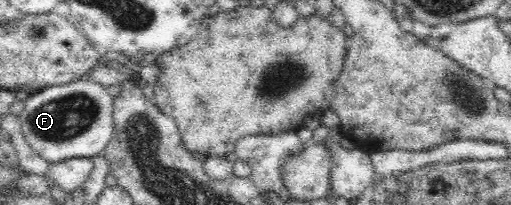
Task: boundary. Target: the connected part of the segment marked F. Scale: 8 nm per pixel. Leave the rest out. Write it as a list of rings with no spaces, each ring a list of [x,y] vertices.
[[[75,79],[67,84],[48,86],[30,93],[17,120],[31,149],[48,163],[72,158],[92,158],[108,145],[113,136],[113,98],[106,87],[91,79]]]

